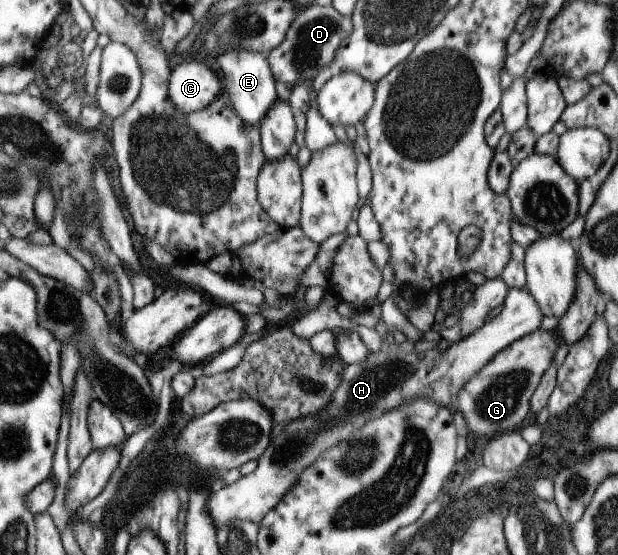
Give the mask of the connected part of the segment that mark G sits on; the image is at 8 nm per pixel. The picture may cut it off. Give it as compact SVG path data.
M558 327L553 330L538 328L514 340L472 376L456 396L468 431L477 437L484 435L489 440L496 434L517 429L528 415L530 395L553 361L552 355L559 343L565 344Z

